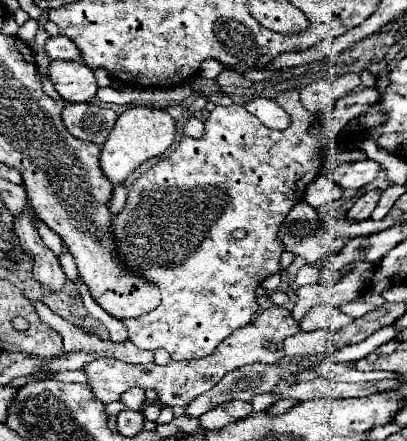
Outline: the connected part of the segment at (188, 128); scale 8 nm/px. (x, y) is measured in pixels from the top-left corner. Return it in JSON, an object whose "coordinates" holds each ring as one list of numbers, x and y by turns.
{"coordinates":[[190,116,188,122,184,124,184,134,190,136,190,138,202,138,202,134,204,134,202,120,198,120,196,116]]}

